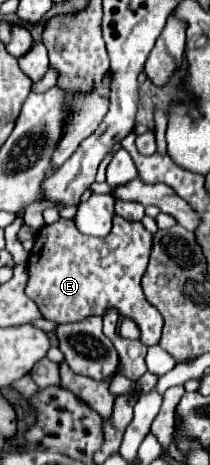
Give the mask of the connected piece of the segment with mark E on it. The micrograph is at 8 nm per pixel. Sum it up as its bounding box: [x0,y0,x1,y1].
[26,216,162,346]

